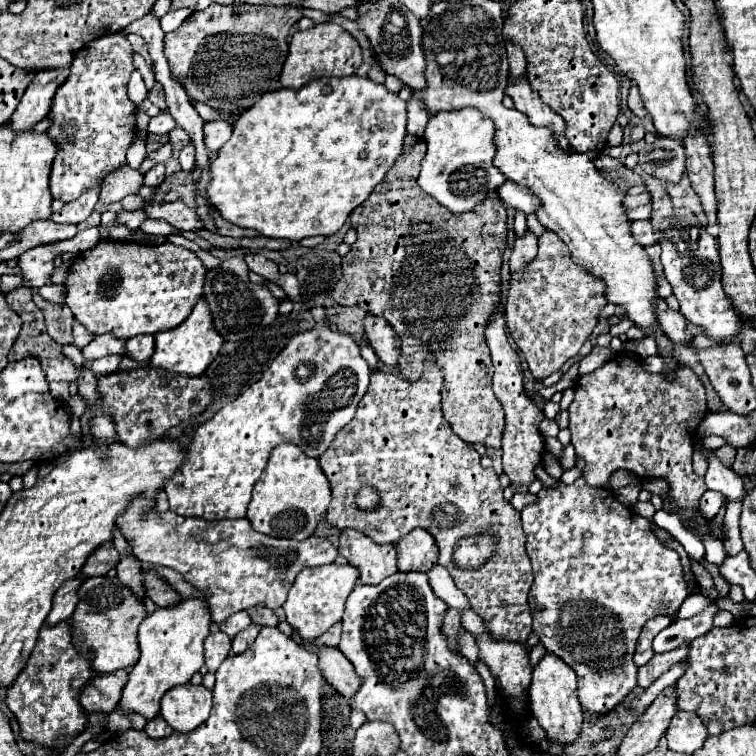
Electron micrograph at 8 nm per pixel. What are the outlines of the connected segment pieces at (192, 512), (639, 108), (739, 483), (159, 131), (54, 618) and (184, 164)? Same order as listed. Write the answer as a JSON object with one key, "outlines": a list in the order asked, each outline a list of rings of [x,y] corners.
{"outlines":[[[[324,327],[296,335],[278,353],[260,381],[250,385],[242,395],[224,405],[210,421],[196,429],[196,435],[188,447],[188,459],[166,483],[170,511],[184,517],[202,517],[208,521],[244,517],[250,503],[250,491],[254,481],[262,475],[270,451],[280,443],[294,443],[308,457],[318,459],[334,441],[336,433],[354,417],[356,407],[366,393],[368,379],[368,363],[360,355],[360,347],[352,337]]],[[[636,85],[630,87],[628,107],[630,107],[630,111],[632,111],[634,115],[638,115],[638,117],[646,117],[646,115],[648,115],[648,111],[646,111],[644,105],[642,105],[642,99],[640,99],[640,93],[638,93],[638,87],[636,87]]],[[[710,463],[708,471],[704,475],[704,481],[706,481],[708,489],[724,493],[728,501],[740,501],[742,503],[742,499],[746,495],[744,479],[740,475],[736,475],[734,469],[722,467],[720,463]]],[[[164,111],[162,115],[150,119],[148,131],[150,131],[150,133],[156,133],[156,135],[166,135],[166,133],[170,133],[174,127],[176,127],[176,123],[172,121],[172,115]]],[[[74,577],[70,581],[66,581],[58,591],[56,591],[56,597],[54,597],[54,603],[52,603],[52,611],[48,613],[46,617],[46,623],[48,625],[58,625],[62,621],[68,621],[74,613],[74,607],[76,607],[76,589],[80,587],[80,579]]],[[[190,143],[180,151],[180,167],[184,171],[192,171],[192,167],[194,167],[194,149]]]]}

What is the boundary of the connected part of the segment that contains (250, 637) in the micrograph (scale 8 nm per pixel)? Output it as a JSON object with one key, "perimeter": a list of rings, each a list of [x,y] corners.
{"perimeter":[[[250,625],[248,629],[240,631],[240,633],[232,639],[232,651],[234,651],[234,653],[244,653],[244,651],[252,645],[252,641],[256,639],[258,631],[260,631],[258,625]]]}

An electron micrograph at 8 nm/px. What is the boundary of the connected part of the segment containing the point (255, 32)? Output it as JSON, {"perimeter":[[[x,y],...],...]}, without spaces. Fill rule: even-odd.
{"perimeter":[[[212,3],[204,11],[196,11],[190,15],[178,31],[166,33],[164,37],[164,55],[170,65],[172,77],[184,87],[190,99],[206,103],[212,109],[220,111],[246,111],[260,99],[264,93],[274,91],[280,87],[280,71],[288,55],[288,33],[290,27],[302,17],[298,7],[256,7],[256,5],[220,5]],[[234,9],[238,9],[238,21],[232,17]]]}

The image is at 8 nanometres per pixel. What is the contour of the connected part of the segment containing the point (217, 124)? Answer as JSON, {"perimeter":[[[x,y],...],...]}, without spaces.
{"perimeter":[[[212,121],[204,125],[204,143],[208,151],[220,151],[222,145],[230,139],[232,125],[226,121]]]}

